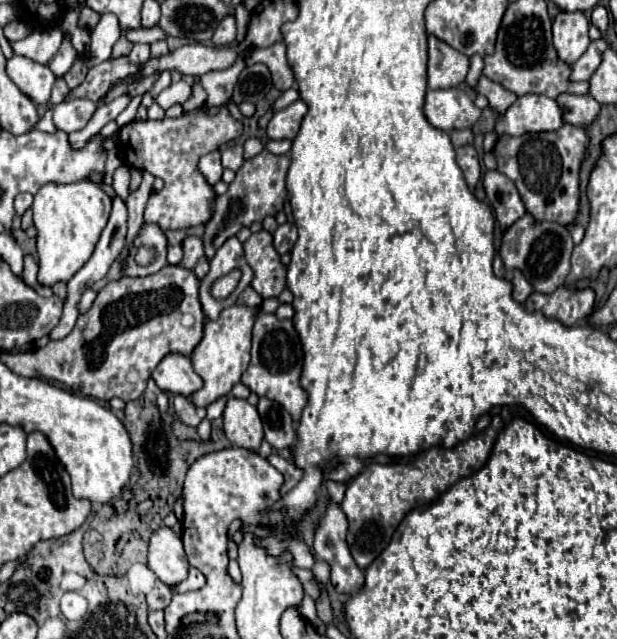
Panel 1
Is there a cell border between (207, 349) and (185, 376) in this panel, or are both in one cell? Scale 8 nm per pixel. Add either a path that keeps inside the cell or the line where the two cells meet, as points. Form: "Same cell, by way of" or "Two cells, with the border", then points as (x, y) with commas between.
Two cells, with the border (187, 398), (189, 395), (191, 395), (192, 392), (198, 391), (203, 386), (203, 380), (199, 377), (199, 375), (195, 373), (190, 357)

